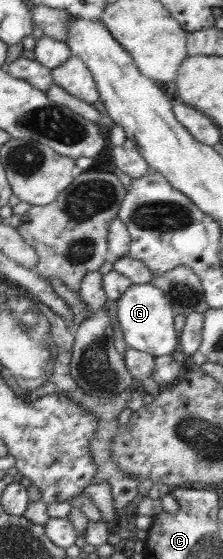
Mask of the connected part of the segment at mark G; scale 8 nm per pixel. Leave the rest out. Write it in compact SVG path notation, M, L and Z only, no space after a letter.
M150 283L131 284L117 300L115 309L117 325L121 327L128 347L155 357L174 355L179 346L179 335L173 326L175 316L165 293Z

